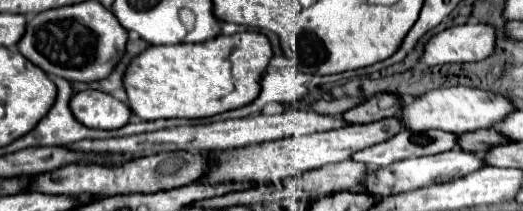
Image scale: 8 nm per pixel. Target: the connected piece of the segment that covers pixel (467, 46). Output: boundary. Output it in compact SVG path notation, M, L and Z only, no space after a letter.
M467 23L461 27L449 27L433 35L425 47L419 63L427 67L445 63L481 61L493 53L495 31L489 25Z

